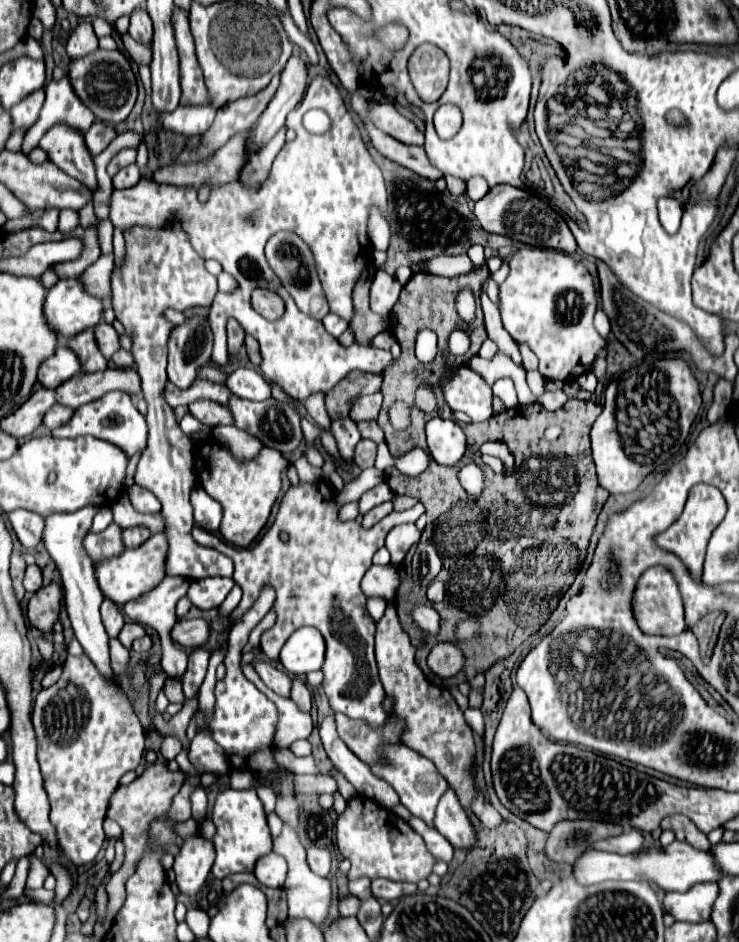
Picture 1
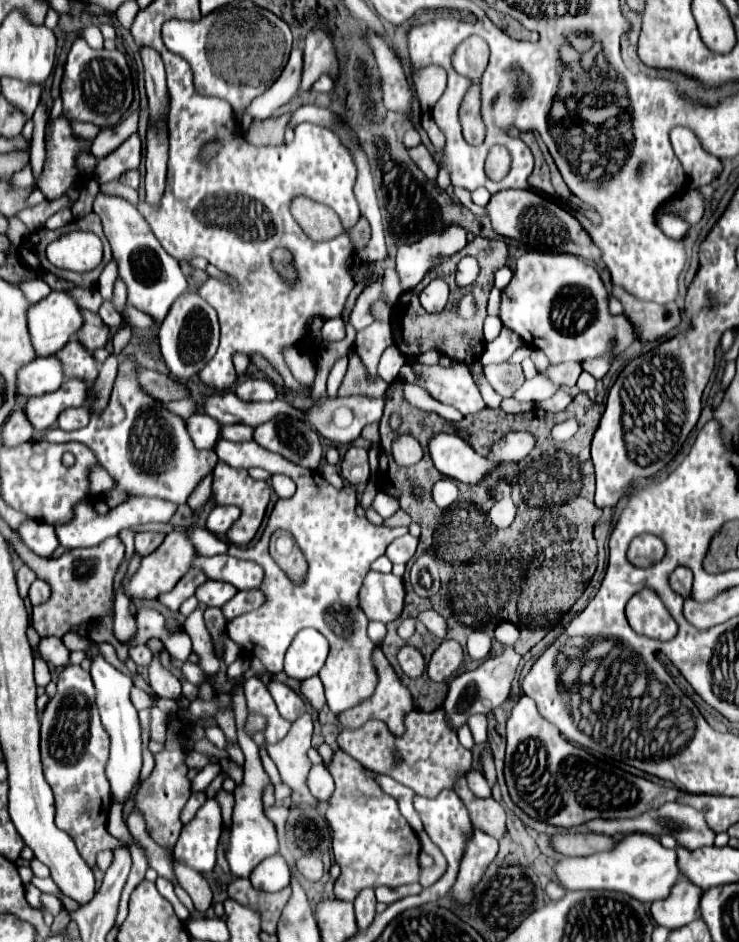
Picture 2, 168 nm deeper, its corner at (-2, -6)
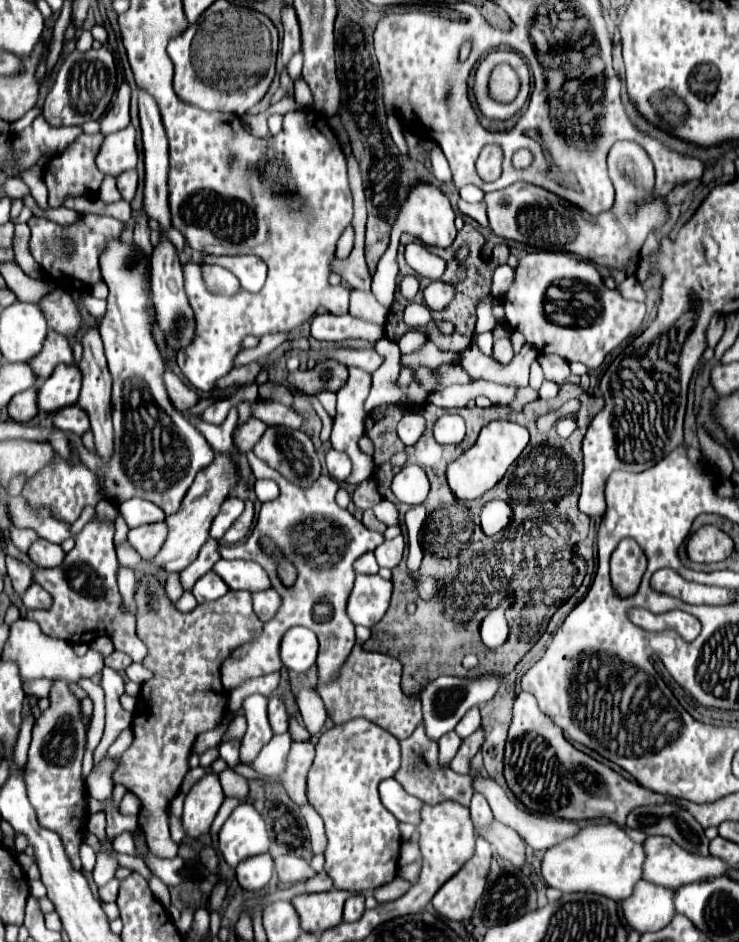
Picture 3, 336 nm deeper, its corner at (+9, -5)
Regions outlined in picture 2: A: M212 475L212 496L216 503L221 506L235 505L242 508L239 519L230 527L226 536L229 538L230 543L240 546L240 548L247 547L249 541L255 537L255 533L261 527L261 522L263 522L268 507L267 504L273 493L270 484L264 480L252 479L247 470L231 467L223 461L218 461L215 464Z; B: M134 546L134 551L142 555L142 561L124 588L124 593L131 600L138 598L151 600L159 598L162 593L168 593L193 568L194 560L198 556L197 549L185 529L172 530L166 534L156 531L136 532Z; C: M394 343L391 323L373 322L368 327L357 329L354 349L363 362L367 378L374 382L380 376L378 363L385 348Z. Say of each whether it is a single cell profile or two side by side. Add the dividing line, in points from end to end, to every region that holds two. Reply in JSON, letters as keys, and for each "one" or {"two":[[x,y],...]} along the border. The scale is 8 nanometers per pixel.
{"A":"one","B":{"two":[[166,534],[156,549],[142,557]]},"C":"one"}

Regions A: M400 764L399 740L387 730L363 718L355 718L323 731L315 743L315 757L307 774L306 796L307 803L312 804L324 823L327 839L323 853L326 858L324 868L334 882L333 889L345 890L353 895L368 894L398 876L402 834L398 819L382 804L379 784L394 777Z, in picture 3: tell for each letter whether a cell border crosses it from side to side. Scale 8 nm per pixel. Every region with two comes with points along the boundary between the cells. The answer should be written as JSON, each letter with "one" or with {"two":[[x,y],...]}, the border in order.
{"A":"one"}

